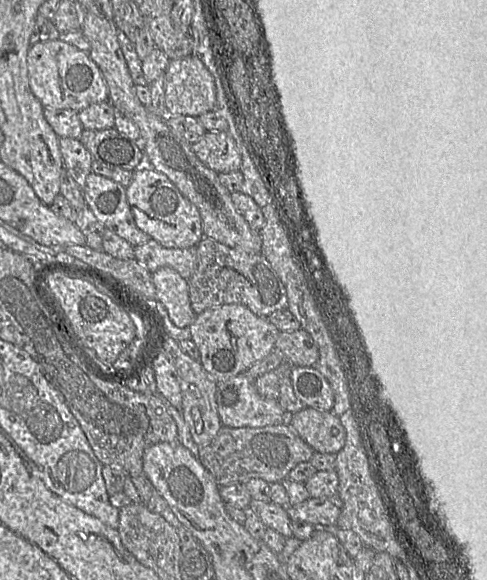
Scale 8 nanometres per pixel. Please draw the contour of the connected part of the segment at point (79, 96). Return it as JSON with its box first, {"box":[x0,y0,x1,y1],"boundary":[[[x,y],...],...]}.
{"box":[27,39,108,112],"boundary":[[[60,39],[31,45],[27,54],[29,86],[42,106],[80,112],[91,104],[108,100],[108,89],[98,66],[88,52]]]}

